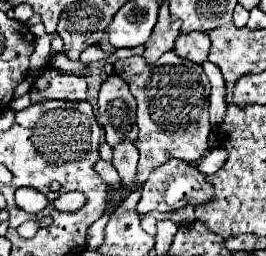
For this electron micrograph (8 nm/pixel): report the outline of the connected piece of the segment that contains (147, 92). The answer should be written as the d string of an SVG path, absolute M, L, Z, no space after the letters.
M172 49L172 51L164 53L160 57L160 63L156 63L156 65L148 65L142 55L120 59L114 63L114 73L120 75L128 83L128 87L138 103L138 111L136 111L138 121L136 123L138 123L140 135L138 135L136 147L140 151L140 161L138 161L138 181L140 183L144 183L156 167L160 167L162 163L166 163L172 157L182 159L186 163L196 163L198 159L204 157L204 153L208 151L208 135L210 135L210 121L208 121L210 83L200 65L192 65L192 61L184 61L184 59L176 57L176 51Z

